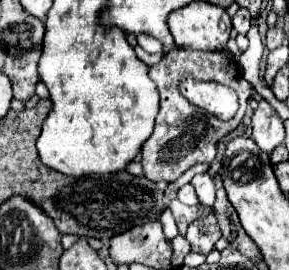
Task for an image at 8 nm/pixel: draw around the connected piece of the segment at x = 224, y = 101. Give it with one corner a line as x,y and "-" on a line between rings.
183,76
179,88
181,94
187,94
187,100
193,106
223,121
233,118
239,108
237,94
223,84
199,82
189,76

